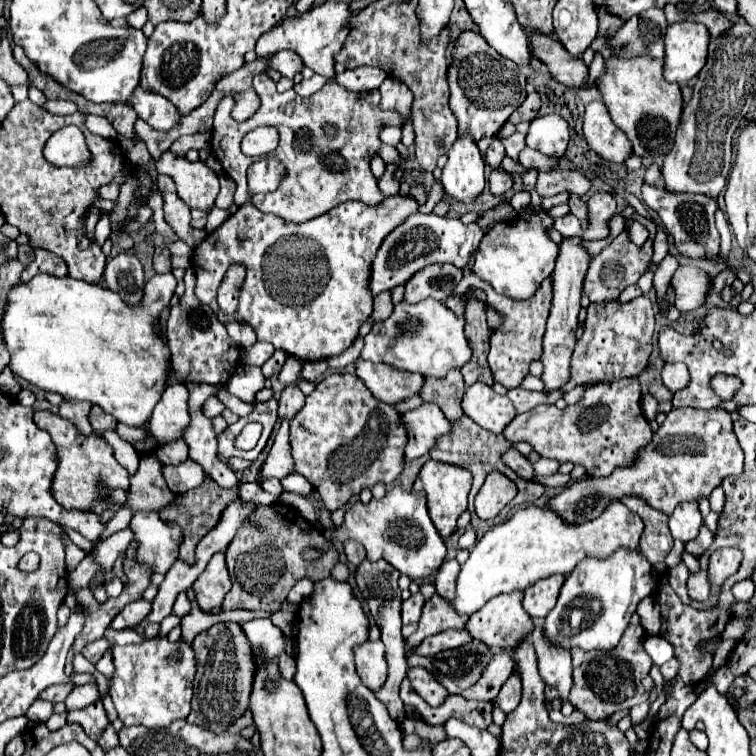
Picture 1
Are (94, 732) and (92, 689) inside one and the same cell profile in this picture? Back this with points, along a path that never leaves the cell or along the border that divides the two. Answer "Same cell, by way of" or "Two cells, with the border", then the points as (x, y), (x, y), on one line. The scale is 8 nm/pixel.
Two cells, with the border (67, 711), (86, 708), (86, 706), (89, 706), (90, 704), (96, 702), (96, 700), (100, 699)

